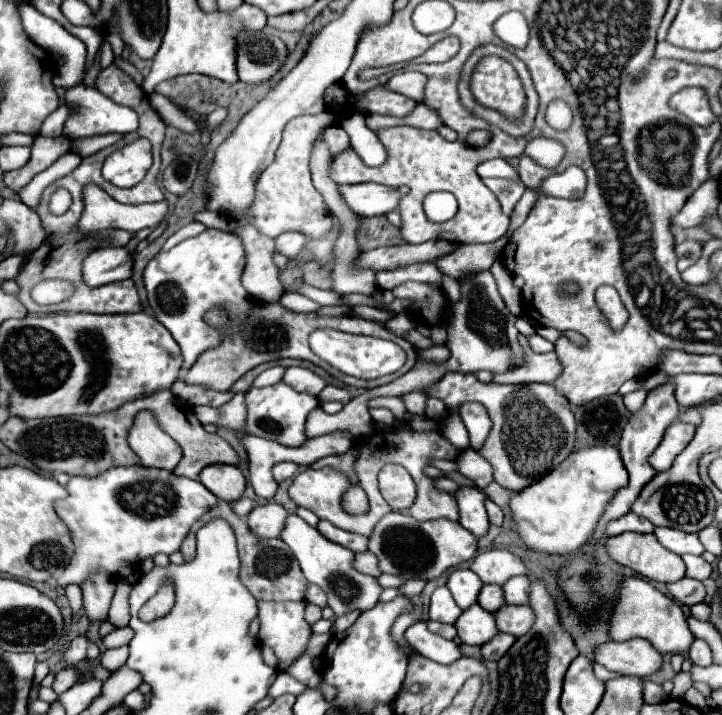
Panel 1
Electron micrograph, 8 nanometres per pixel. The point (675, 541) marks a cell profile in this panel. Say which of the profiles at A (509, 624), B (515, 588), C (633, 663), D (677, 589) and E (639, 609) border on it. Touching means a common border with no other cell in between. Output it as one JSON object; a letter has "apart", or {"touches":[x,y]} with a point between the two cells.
{"A":"apart","B":"apart","C":"apart","D":"apart","E":"apart"}

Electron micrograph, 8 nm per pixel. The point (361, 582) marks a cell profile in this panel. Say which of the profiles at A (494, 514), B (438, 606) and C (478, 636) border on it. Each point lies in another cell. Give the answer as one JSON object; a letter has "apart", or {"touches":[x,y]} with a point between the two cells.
{"A":"apart","B":"apart","C":"apart"}

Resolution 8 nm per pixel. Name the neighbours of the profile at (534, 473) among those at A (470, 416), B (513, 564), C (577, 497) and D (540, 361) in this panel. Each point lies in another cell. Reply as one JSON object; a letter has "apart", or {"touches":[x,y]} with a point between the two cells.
{"A":{"touches":[488,415]},"B":"apart","C":{"touches":[544,475]},"D":{"touches":[523,383]}}

